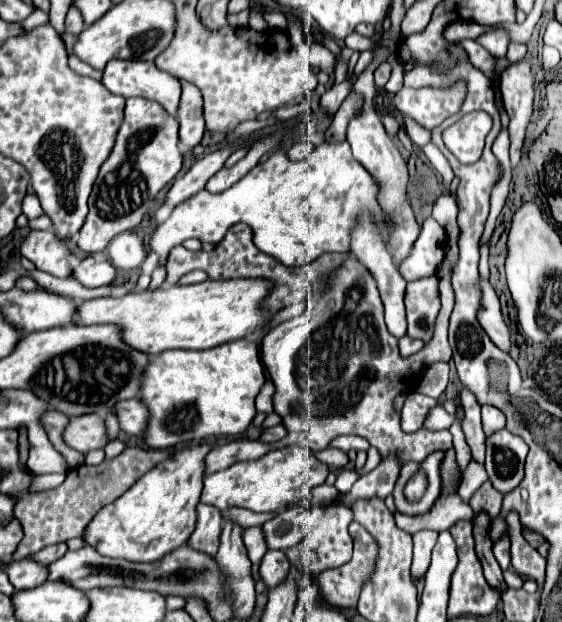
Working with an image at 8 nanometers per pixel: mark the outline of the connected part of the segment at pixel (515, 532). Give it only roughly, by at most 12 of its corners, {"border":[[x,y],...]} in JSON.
{"border":[[508,514],[512,567],[545,581],[546,559],[524,539],[519,515]]}

